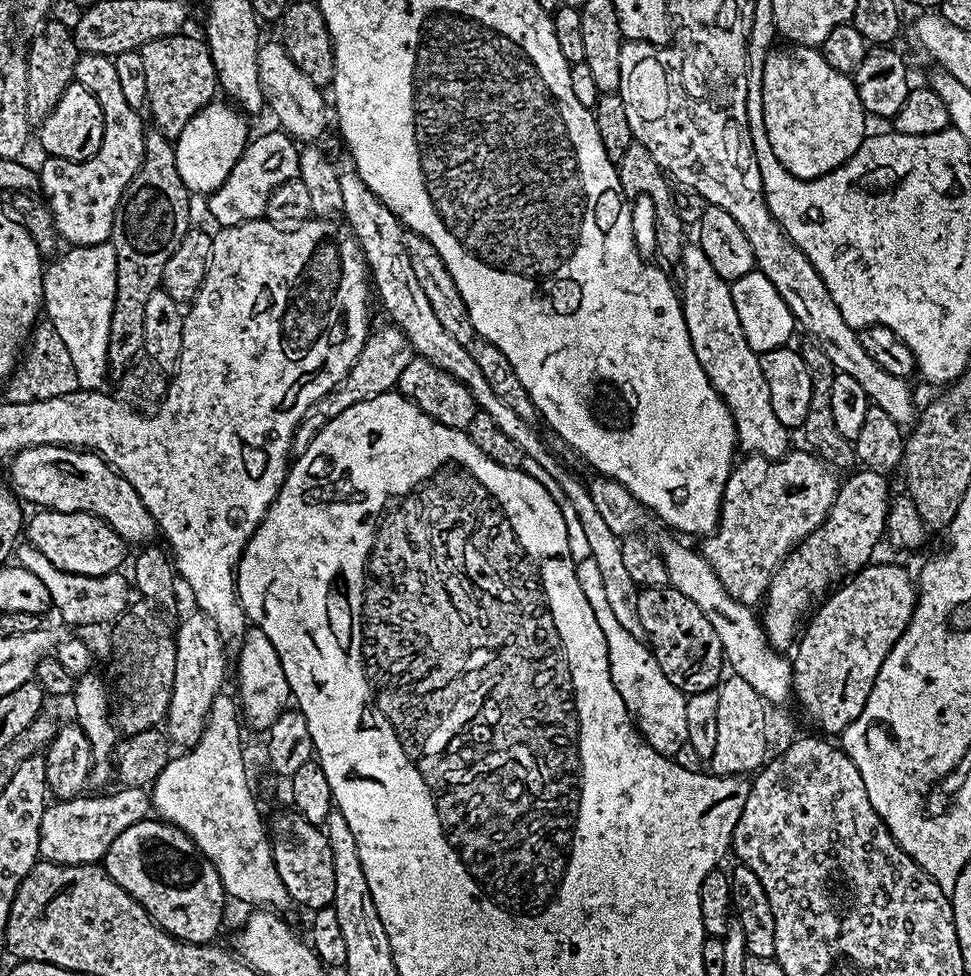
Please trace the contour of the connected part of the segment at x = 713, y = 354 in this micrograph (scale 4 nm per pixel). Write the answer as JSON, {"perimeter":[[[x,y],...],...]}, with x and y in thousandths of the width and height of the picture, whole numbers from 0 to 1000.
{"perimeter":[[[719,252],[714,253],[714,258],[708,258],[702,262],[704,276],[700,279],[700,291],[698,287],[698,311],[704,315],[704,333],[709,336],[709,345],[723,379],[754,421],[761,458],[767,459],[770,465],[787,465],[790,459],[811,460],[813,440],[797,428],[793,400],[785,387],[783,366],[770,356],[768,342],[764,342],[751,288],[745,287],[739,277],[731,273],[731,264],[727,264]]]}

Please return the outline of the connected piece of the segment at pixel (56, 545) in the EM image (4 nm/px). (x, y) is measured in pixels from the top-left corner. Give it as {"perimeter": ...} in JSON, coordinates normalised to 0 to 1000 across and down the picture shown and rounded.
{"perimeter":[[[38,524],[38,529],[29,537],[28,551],[64,585],[89,590],[109,590],[120,585],[128,574],[130,554],[116,541],[93,525]]]}

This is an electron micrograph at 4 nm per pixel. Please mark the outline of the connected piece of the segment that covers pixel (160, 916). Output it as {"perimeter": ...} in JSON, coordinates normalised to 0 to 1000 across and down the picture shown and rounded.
{"perimeter":[[[172,839],[144,840],[138,846],[126,850],[126,855],[113,863],[113,871],[107,876],[105,888],[112,900],[136,917],[152,933],[152,940],[179,962],[189,963],[194,967],[216,967],[223,962],[222,954],[231,943],[231,922],[233,923],[225,891],[220,891],[218,884],[206,875],[199,861]]]}

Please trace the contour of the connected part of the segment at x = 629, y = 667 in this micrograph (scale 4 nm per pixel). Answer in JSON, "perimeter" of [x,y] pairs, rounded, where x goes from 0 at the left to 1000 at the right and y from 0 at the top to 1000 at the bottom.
{"perimeter":[[[601,572],[601,575],[598,573],[594,577],[593,587],[595,596],[608,617],[608,625],[612,625],[612,633],[616,633],[616,641],[620,641],[628,678],[628,695],[636,711],[641,711],[641,719],[645,719],[648,734],[651,735],[663,759],[675,770],[695,777],[698,768],[702,768],[702,764],[709,760],[705,710],[699,709],[694,699],[686,695],[682,682],[678,682],[670,663],[662,655],[649,650],[628,625],[628,616],[624,613],[624,600],[620,596],[620,584],[616,584],[616,576],[608,572]]]}

